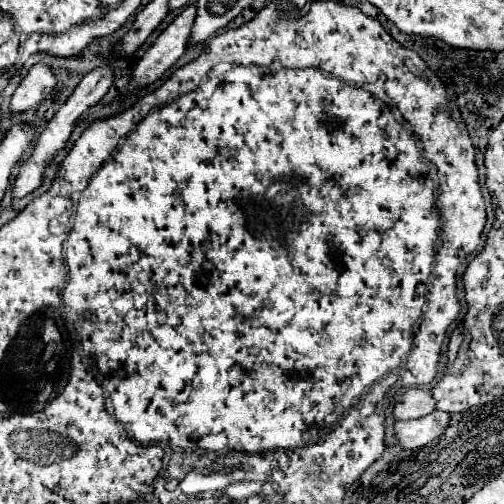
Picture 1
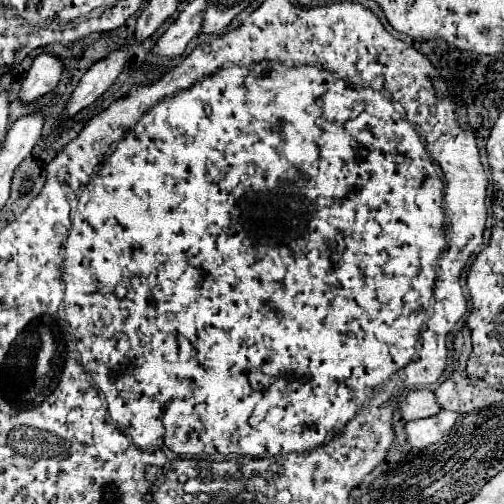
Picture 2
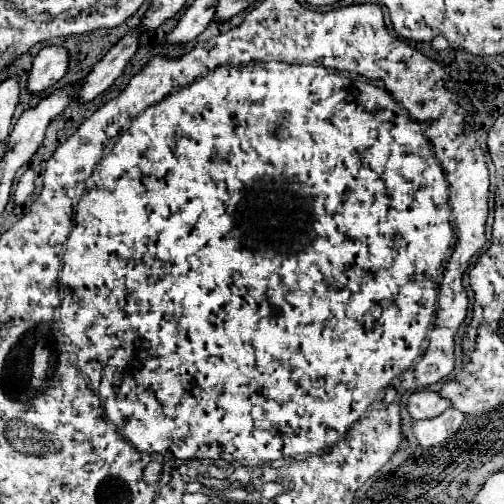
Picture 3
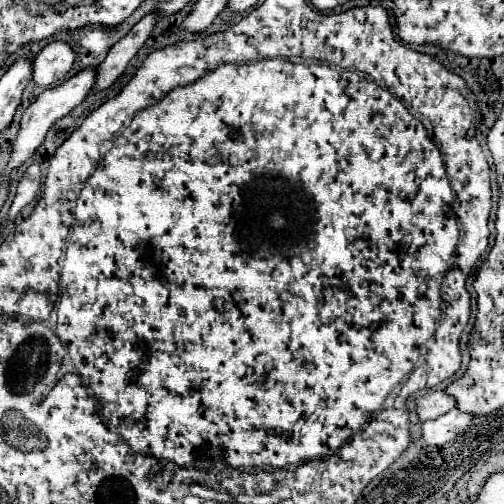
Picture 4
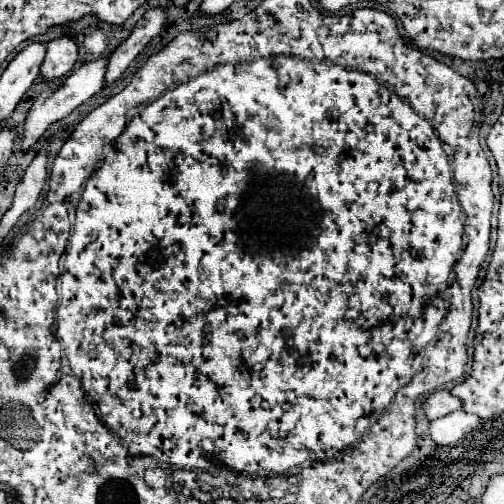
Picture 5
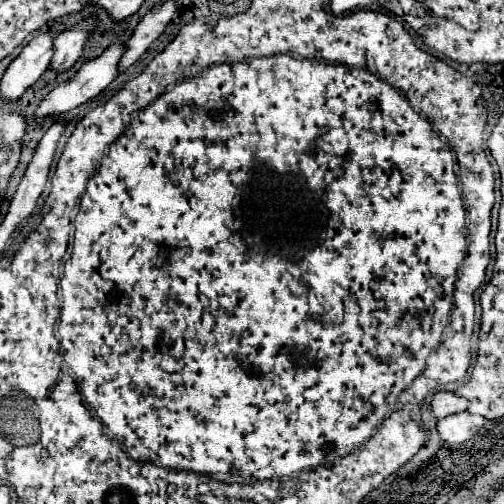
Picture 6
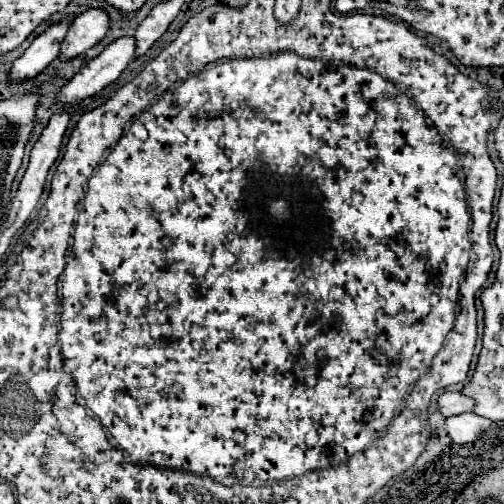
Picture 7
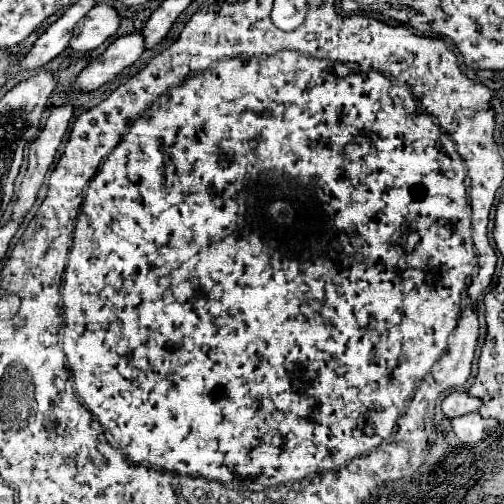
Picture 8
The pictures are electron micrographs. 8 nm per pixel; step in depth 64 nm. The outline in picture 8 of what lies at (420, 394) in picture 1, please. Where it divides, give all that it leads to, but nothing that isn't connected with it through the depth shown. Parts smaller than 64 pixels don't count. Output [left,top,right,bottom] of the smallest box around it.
[442,392,480,418]

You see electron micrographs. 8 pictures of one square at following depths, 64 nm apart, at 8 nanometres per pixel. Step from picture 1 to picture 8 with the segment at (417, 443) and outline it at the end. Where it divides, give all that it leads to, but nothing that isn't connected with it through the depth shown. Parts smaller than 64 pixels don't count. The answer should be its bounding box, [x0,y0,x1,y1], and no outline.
[452,412,498,444]

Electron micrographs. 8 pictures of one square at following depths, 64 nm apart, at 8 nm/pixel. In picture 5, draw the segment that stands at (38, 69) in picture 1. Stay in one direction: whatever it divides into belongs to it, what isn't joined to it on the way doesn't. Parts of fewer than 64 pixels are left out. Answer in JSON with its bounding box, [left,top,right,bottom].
[42,36,78,80]

